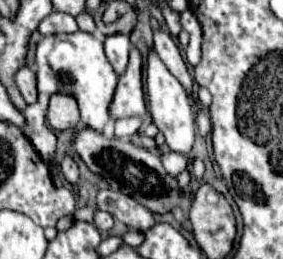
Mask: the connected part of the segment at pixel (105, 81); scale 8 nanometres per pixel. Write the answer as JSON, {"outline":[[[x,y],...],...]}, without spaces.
{"outline":[[[84,31],[42,37],[36,47],[36,79],[38,79],[38,101],[24,109],[24,117],[26,117],[24,135],[32,141],[32,145],[40,155],[42,155],[44,115],[52,93],[70,93],[78,101],[82,123],[94,131],[102,131],[104,123],[108,121],[108,105],[112,101],[118,75],[108,63],[104,55],[104,43],[100,39]]]}

